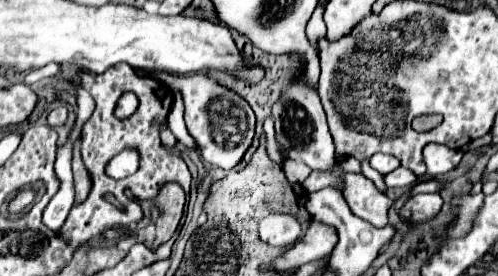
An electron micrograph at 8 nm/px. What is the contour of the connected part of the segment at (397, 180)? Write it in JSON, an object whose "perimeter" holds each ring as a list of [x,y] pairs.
{"perimeter":[[[397,167],[395,171],[387,173],[383,179],[387,187],[411,187],[417,181],[417,175],[405,167]]]}

